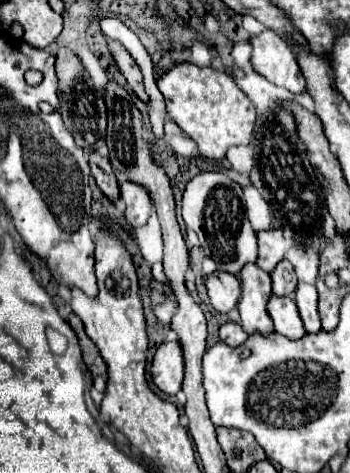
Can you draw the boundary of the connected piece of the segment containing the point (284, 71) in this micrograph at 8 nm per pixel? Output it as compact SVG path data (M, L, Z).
M263 30L261 34L251 38L253 68L263 74L275 86L287 88L293 94L305 90L305 78L297 64L295 54L291 54L291 46L273 30Z

